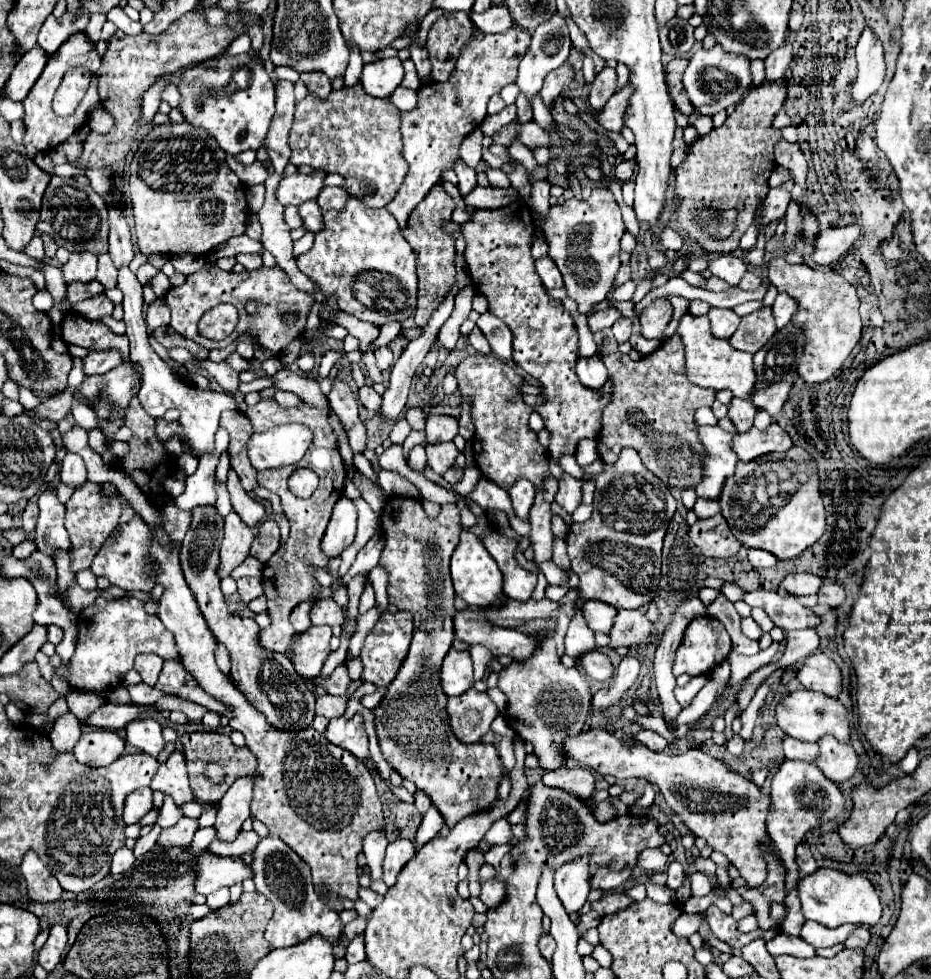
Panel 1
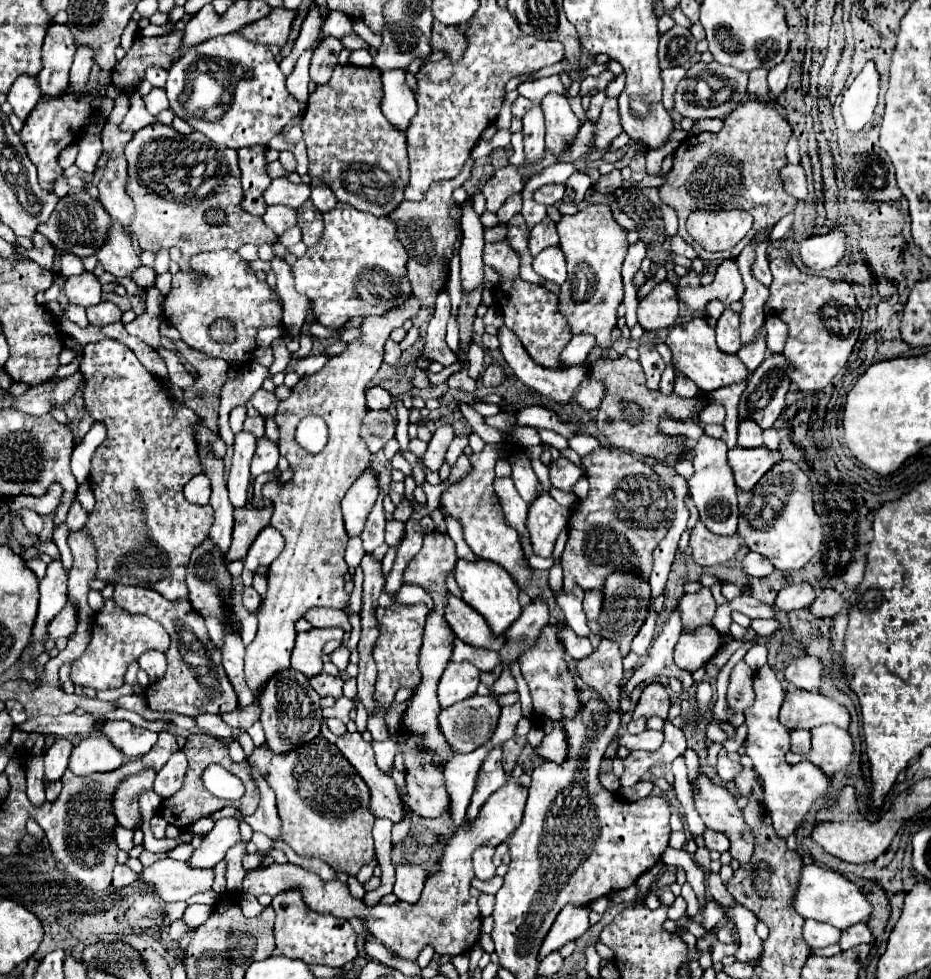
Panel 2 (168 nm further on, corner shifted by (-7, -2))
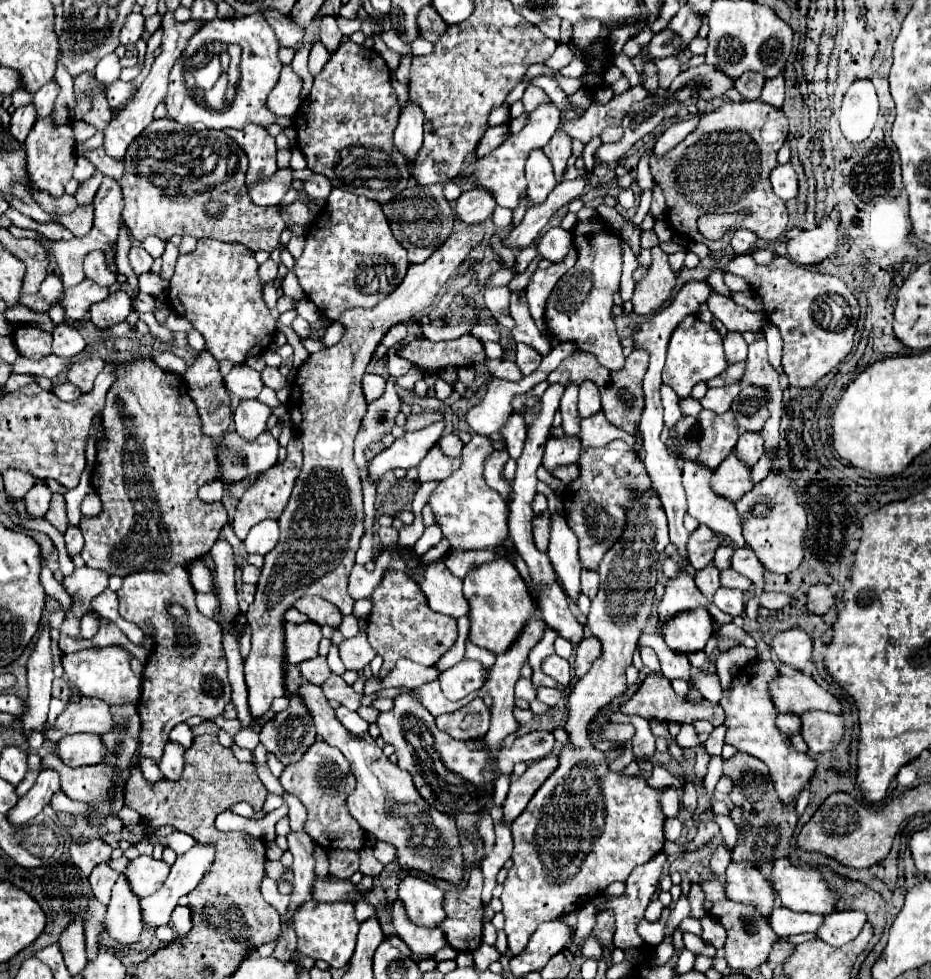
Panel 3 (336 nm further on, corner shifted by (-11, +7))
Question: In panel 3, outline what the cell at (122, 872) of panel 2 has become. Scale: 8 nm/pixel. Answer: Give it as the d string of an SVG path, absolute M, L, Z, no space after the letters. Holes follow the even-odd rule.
M124 875L118 877L112 899L108 905L108 913L104 919L104 925L112 939L116 939L120 945L134 943L140 937L142 931L142 913L140 913L140 897L136 897L126 883L128 879Z

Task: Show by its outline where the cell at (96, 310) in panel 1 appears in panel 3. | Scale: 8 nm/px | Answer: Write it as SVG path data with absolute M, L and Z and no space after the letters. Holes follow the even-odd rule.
M114 291L108 295L108 299L94 303L90 307L90 321L96 327L112 327L128 317L132 311L132 299L126 291Z

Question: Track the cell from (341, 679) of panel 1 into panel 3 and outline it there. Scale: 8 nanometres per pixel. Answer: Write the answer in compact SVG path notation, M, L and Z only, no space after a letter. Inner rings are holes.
M316 657L312 661L304 661L298 665L302 677L314 685L322 685L330 675L332 675L332 669L328 667L328 661L326 657Z

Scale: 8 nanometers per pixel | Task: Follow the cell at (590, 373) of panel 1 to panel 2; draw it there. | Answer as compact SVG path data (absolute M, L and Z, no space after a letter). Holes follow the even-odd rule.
M586 378L586 380L580 384L574 400L576 400L586 412L590 412L590 410L596 410L596 408L600 406L602 398L604 398L604 386L602 386L600 382L596 382L594 378Z

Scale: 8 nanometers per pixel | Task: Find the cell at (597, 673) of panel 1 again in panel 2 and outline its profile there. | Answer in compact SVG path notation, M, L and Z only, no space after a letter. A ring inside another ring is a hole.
M566 624L558 626L558 636L560 636L560 642L564 644L566 652L574 658L574 660L580 660L580 658L586 658L588 654L592 654L592 644L588 638L580 638L574 630L568 630Z

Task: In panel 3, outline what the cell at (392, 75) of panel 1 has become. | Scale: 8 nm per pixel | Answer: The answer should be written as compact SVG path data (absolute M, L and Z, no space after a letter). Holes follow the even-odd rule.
M408 99L400 111L400 119L394 131L396 147L408 157L408 163L416 159L416 153L422 145L422 121L424 111L420 109L420 105Z

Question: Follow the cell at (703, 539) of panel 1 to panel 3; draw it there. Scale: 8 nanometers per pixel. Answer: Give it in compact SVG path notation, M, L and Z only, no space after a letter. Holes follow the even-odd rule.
M700 525L694 533L690 533L688 559L696 569L704 569L714 559L714 553L718 547L720 547L718 535L706 525Z

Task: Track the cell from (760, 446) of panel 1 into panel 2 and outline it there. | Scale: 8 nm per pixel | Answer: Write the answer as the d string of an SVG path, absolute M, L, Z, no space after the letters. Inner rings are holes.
M764 446L760 448L732 448L728 450L728 464L734 474L734 482L738 490L752 490L756 482L776 464L782 460L780 450L772 452Z

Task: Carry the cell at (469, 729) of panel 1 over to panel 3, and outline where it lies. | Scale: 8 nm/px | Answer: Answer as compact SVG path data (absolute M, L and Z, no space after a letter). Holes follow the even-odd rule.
M476 697L462 709L436 717L436 725L440 731L458 741L480 739L486 735L490 725L490 707L484 703L484 699Z

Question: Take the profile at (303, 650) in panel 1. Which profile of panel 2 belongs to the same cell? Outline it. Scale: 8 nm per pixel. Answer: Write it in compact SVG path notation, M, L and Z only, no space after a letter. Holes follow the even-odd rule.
M312 628L296 636L292 650L292 668L310 676L322 672L322 646L328 640L342 640L344 632L340 628Z

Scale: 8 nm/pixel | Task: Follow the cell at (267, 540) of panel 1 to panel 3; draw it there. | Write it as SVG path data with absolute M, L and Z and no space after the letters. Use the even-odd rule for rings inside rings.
M266 519L266 521L256 523L256 525L250 529L248 537L244 539L244 545L246 545L246 551L248 551L248 553L266 555L266 553L270 553L270 551L276 547L278 537L280 537L278 521Z

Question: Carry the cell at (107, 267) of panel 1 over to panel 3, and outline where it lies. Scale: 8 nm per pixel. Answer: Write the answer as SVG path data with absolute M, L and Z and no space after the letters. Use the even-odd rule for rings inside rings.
M92 251L84 259L83 270L92 281L112 287L116 283L116 273L106 269L106 258L101 251Z

